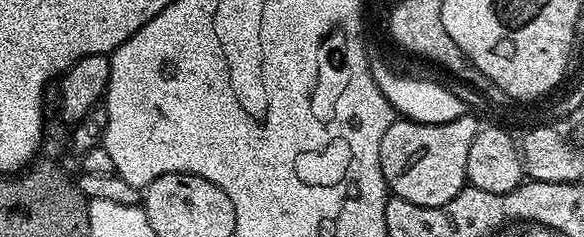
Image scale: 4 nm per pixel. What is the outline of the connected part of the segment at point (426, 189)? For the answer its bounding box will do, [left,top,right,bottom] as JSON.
[381,114,481,208]

